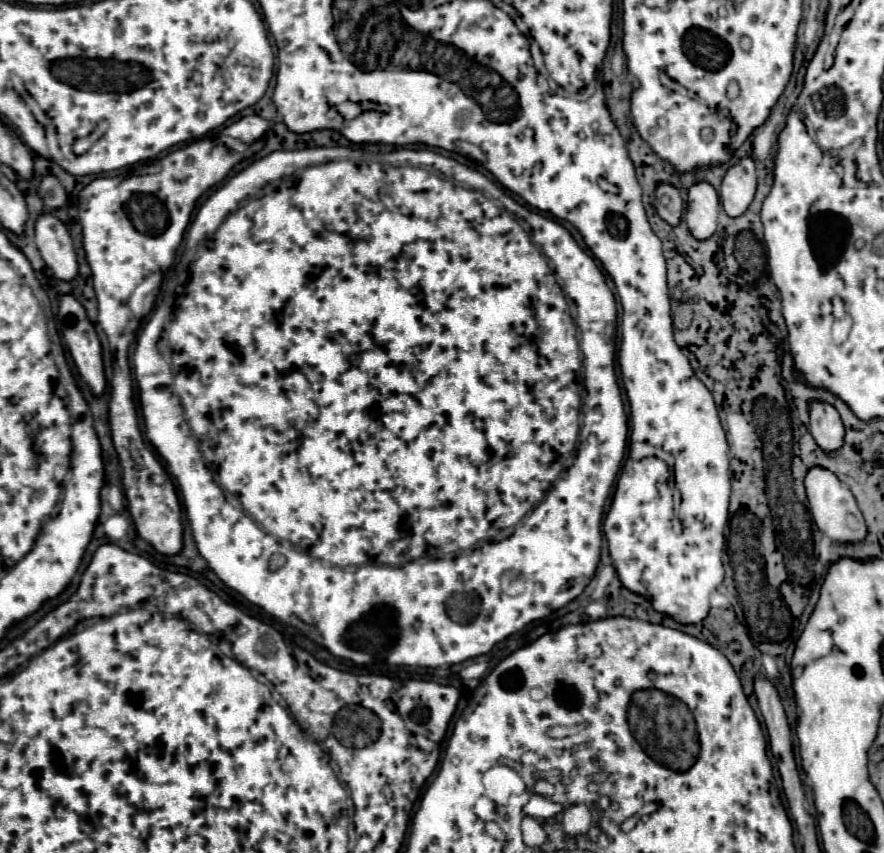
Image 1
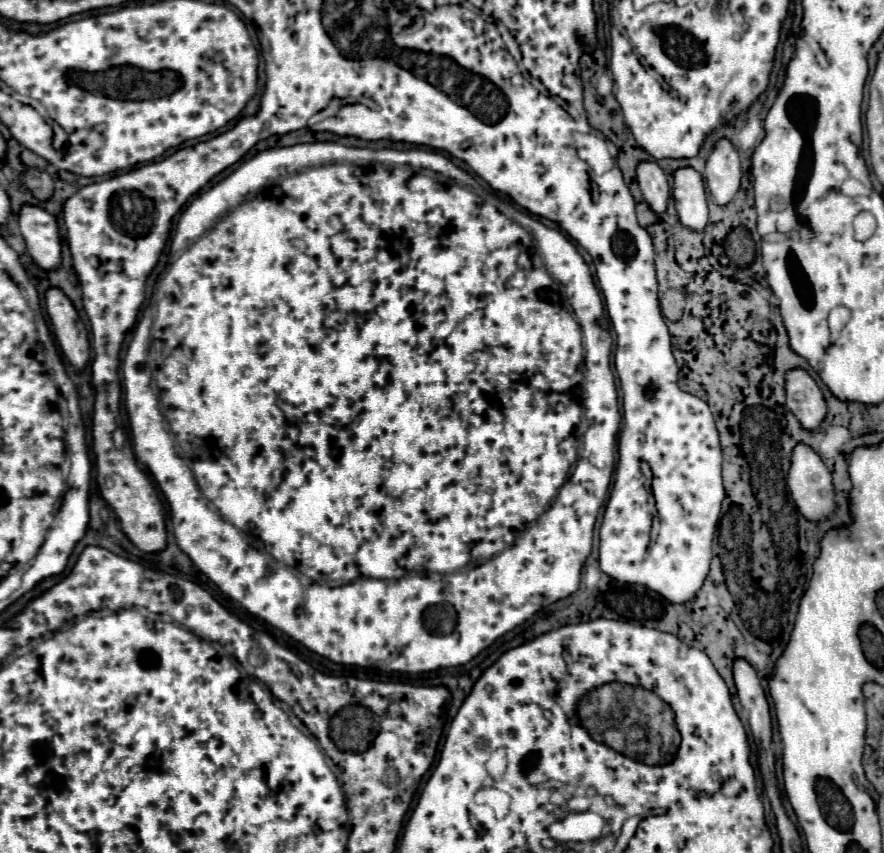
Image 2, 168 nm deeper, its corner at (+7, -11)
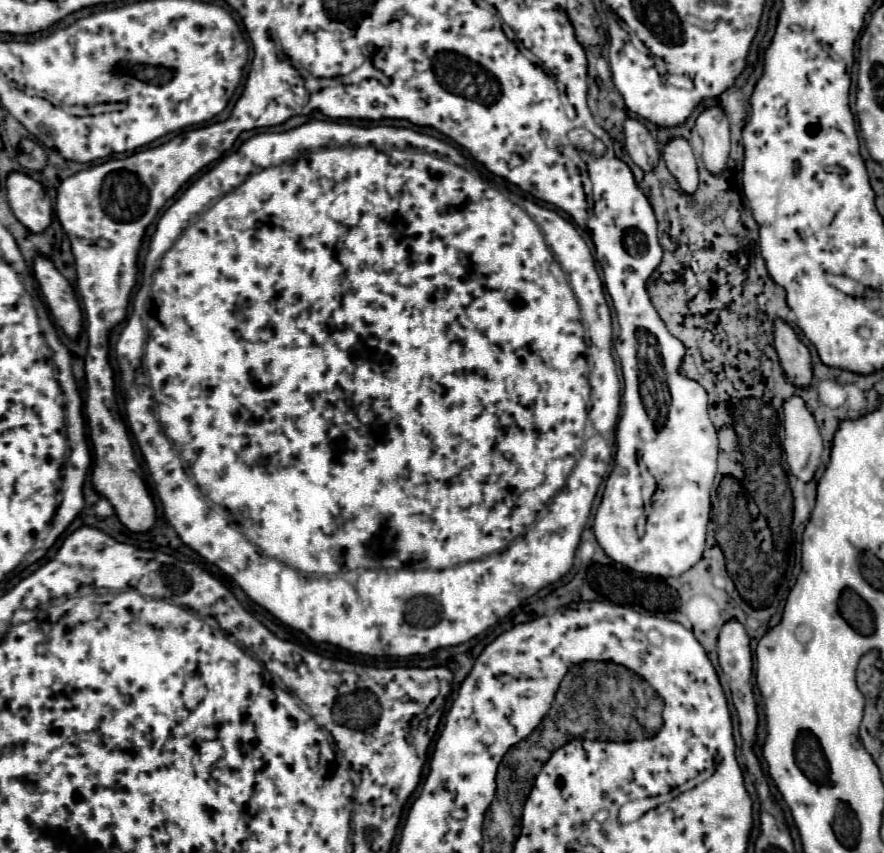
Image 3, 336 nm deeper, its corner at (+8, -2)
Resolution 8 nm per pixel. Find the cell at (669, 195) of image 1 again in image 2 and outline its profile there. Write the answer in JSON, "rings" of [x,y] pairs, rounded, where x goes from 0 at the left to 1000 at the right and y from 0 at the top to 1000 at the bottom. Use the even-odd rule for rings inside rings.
{"rings":[[[726,190],[722,195],[719,204],[722,204],[719,206],[722,218],[724,218],[735,246],[742,251],[753,249],[756,232],[758,232],[758,218],[756,218],[753,204],[744,197],[742,190]]]}

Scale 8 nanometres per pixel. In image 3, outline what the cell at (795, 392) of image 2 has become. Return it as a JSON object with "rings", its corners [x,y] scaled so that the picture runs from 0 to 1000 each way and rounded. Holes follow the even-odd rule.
{"rings":[[[877,374],[874,383],[877,383],[877,409],[888,440],[893,442],[895,449],[913,454],[920,440],[915,409],[902,397],[902,390],[890,376]]]}

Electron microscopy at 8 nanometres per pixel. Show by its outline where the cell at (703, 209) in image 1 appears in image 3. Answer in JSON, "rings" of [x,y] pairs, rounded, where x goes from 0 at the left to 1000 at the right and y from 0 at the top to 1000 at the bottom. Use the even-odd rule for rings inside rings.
{"rings":[[[761,161],[750,172],[750,186],[752,186],[759,205],[768,212],[770,222],[775,226],[786,226],[791,205],[788,205],[788,191],[786,191],[782,170],[773,161]]]}

